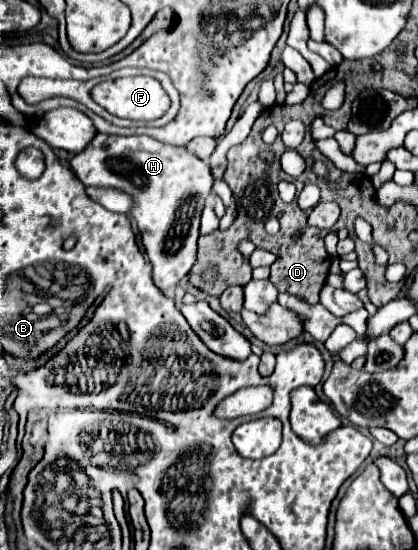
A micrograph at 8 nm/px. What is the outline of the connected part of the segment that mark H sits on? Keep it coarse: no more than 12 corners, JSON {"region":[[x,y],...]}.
{"region":[[98,133],[70,161],[128,191],[160,291],[196,261],[210,167],[148,135]]}

